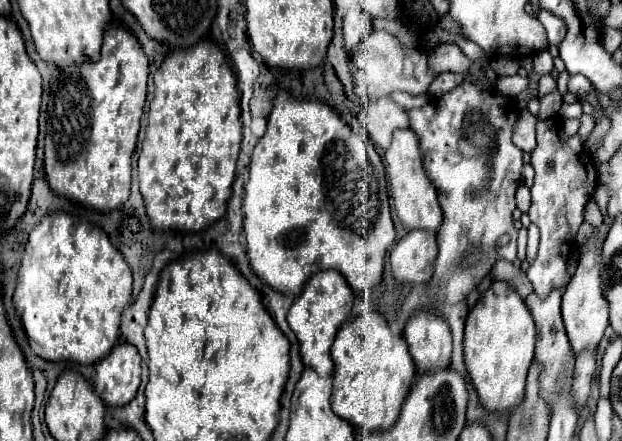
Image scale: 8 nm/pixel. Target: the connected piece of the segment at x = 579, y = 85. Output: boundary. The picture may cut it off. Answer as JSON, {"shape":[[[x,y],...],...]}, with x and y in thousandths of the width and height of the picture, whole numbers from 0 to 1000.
{"shape":[[[920,168],[916,181],[913,181],[913,204],[923,209],[926,218],[936,218],[936,213],[942,213],[942,209],[952,204],[952,190],[949,190],[949,181],[942,172]]]}

